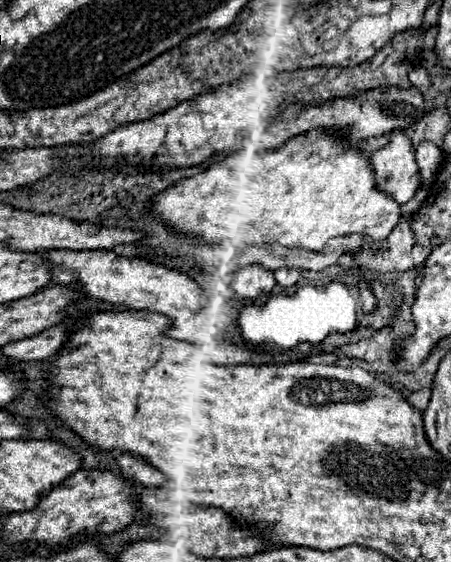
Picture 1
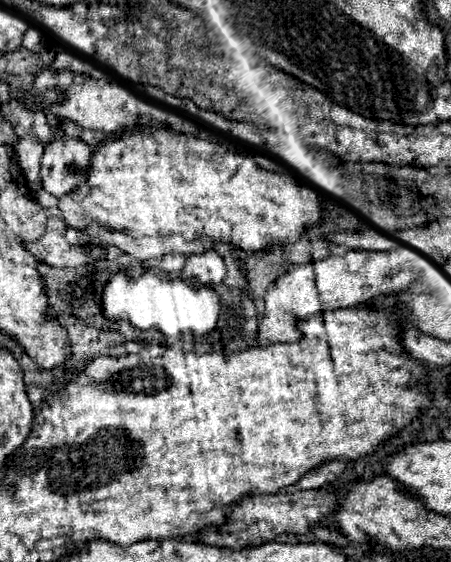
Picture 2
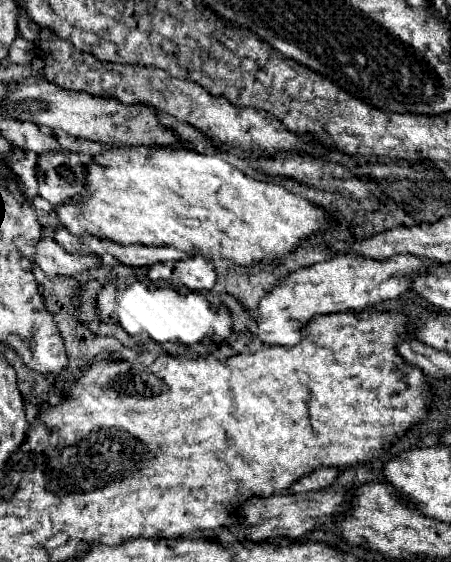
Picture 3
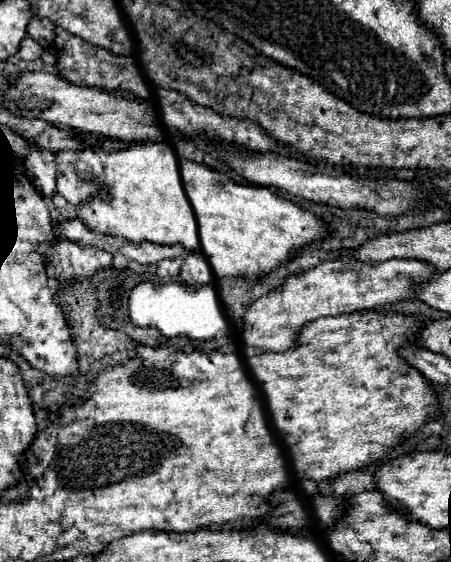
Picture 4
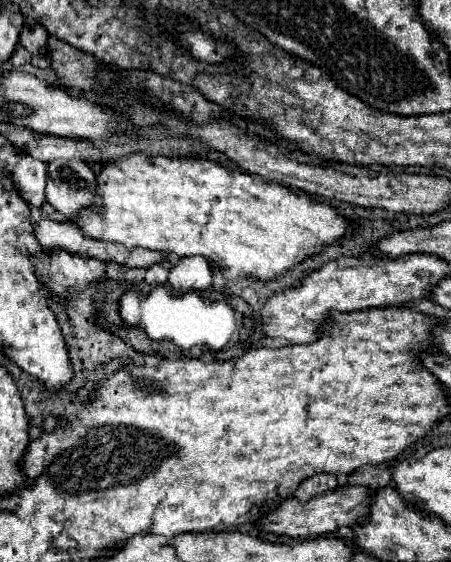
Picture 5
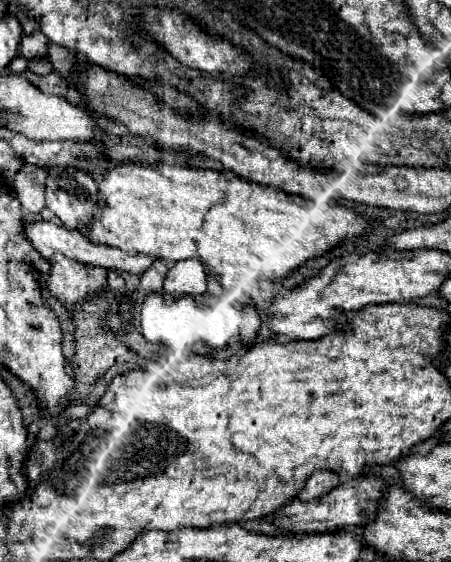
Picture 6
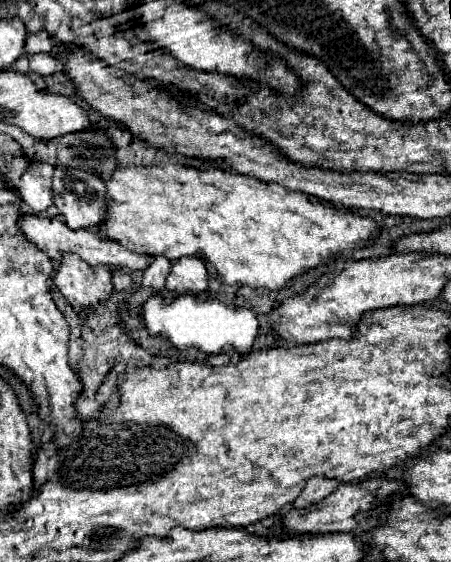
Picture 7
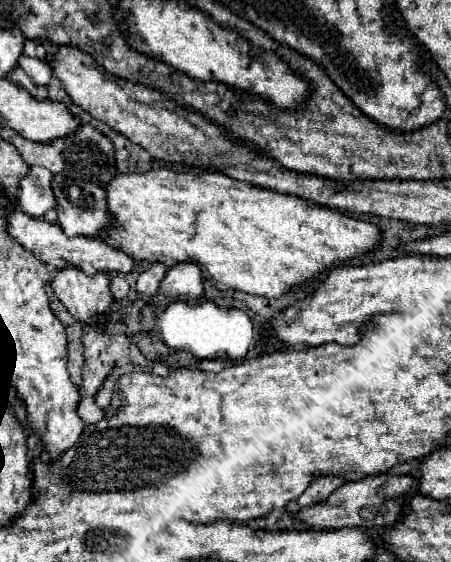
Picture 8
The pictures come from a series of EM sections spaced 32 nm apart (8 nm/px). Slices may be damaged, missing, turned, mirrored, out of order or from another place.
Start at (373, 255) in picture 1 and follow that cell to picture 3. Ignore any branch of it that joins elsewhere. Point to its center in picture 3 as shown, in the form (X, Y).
(47, 254)

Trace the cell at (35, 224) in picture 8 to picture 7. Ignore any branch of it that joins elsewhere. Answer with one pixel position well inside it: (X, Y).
(51, 235)

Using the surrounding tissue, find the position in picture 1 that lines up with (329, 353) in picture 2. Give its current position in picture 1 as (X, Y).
(129, 350)

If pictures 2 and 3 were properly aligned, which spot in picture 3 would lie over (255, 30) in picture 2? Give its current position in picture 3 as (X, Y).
(266, 22)

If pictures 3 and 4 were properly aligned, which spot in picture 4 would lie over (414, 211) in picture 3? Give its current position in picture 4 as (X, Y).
(402, 216)

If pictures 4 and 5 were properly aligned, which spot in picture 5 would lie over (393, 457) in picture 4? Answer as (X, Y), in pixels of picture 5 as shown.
(403, 453)

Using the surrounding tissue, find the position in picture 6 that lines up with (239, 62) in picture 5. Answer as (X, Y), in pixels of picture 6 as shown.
(236, 66)

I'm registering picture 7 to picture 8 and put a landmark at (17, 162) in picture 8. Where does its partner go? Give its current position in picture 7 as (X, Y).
(21, 158)

